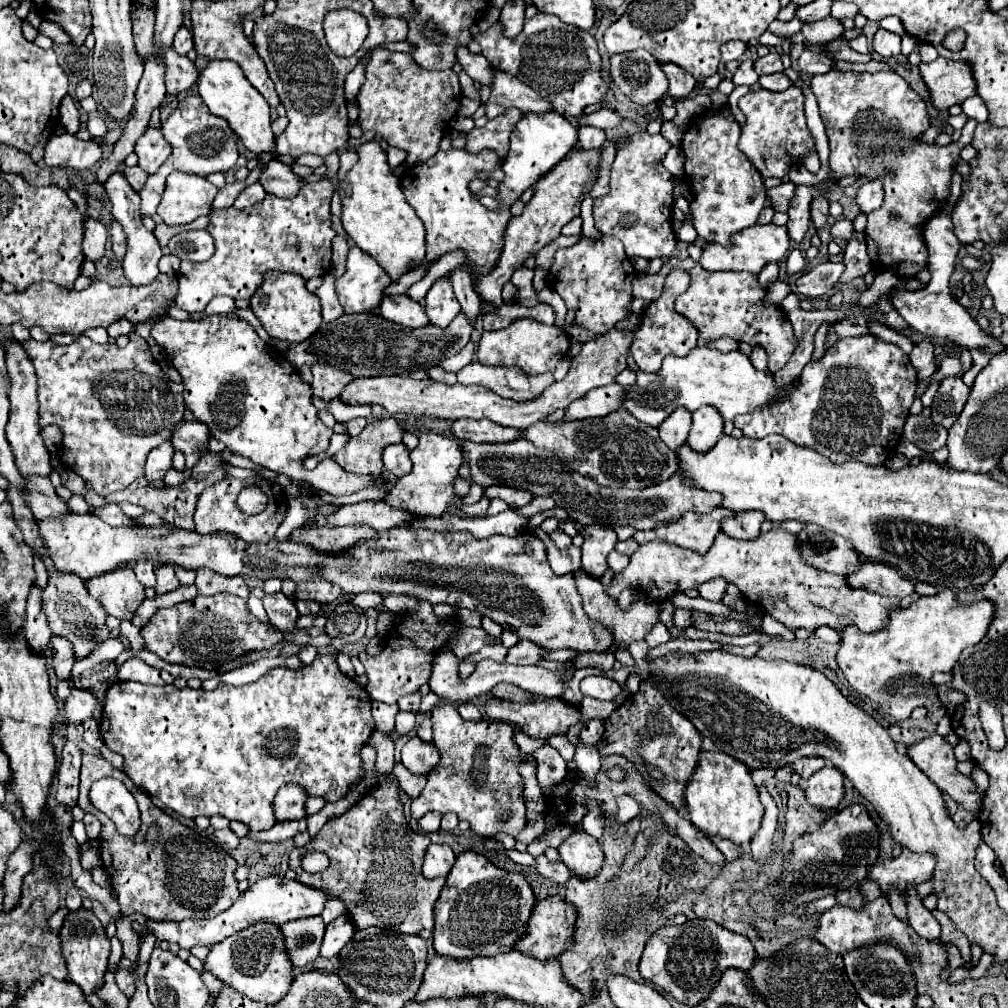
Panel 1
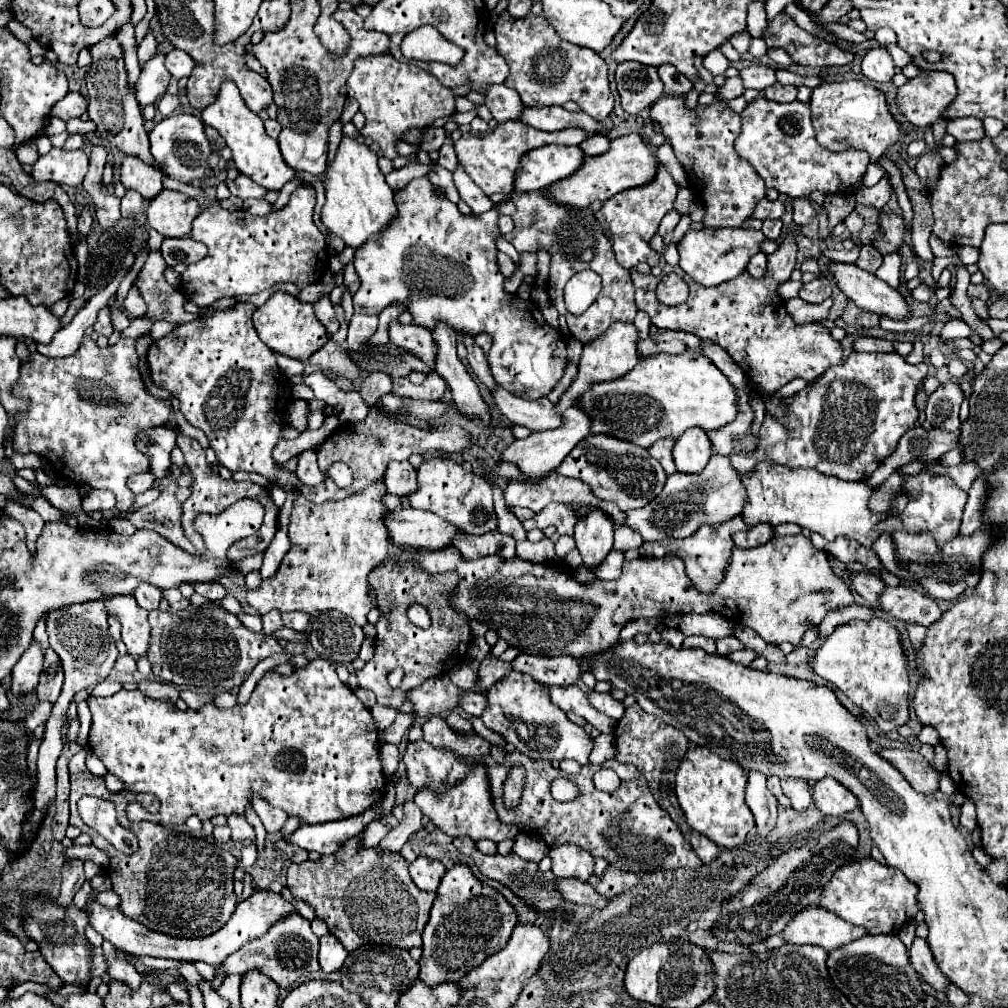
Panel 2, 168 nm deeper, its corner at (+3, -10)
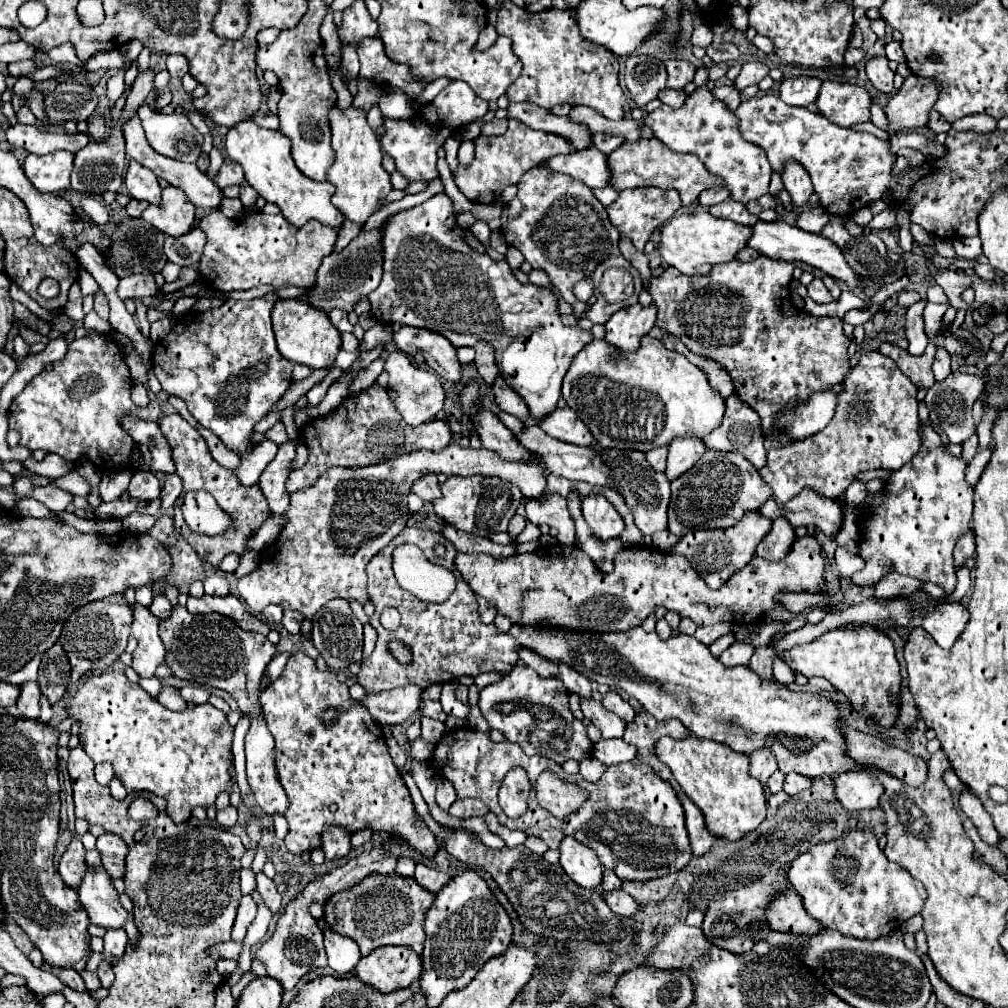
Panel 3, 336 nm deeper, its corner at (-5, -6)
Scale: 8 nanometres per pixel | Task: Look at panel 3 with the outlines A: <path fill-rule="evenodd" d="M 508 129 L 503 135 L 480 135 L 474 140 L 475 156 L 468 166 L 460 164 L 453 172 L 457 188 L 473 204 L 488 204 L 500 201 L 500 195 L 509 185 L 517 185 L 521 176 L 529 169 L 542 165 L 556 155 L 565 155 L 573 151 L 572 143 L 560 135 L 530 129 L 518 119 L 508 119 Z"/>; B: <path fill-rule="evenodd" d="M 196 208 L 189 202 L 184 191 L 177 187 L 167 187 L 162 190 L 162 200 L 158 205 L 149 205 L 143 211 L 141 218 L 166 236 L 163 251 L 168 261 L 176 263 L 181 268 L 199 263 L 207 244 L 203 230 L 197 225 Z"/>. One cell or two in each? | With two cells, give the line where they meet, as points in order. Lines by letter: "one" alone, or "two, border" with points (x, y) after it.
A: one
B: two, border (196, 225), (179, 236), (166, 236)

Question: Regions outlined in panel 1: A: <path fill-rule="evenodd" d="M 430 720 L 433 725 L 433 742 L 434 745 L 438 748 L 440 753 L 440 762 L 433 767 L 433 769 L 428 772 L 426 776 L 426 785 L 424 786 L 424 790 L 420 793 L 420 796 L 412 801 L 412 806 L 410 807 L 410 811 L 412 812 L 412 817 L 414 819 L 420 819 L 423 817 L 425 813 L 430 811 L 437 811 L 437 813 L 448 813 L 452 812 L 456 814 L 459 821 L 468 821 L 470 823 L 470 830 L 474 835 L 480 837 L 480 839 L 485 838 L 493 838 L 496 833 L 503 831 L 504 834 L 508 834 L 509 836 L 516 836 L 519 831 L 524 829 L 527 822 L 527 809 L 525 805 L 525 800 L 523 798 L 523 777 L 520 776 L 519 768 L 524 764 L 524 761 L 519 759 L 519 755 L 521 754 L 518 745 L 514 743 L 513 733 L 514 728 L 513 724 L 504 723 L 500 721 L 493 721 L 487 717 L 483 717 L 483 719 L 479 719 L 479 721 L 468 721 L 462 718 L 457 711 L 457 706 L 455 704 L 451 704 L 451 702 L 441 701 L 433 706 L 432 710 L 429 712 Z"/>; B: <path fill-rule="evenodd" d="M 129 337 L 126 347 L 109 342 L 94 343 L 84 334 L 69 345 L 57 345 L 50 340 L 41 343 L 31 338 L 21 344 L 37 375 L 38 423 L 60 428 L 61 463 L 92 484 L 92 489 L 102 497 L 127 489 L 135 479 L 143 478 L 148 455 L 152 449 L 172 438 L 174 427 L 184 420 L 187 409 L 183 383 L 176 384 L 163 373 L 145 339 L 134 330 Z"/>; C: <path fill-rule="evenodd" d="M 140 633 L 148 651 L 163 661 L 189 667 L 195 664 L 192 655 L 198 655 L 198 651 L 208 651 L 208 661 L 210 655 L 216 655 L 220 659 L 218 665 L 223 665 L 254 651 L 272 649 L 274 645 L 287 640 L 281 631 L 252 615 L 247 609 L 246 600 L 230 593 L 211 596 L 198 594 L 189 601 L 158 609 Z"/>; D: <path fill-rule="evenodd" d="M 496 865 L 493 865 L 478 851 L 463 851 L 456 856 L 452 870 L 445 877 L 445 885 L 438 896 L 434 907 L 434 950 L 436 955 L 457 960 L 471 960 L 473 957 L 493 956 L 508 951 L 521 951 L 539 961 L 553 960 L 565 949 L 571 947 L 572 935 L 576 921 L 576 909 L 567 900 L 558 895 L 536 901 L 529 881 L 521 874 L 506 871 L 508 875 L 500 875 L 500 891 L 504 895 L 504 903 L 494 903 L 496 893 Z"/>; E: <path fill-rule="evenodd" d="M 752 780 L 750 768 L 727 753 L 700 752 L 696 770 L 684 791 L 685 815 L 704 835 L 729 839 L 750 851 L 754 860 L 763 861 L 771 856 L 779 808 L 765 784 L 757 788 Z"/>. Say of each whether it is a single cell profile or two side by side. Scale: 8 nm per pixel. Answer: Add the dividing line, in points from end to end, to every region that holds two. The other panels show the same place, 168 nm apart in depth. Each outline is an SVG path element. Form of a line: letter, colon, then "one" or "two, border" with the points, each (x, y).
A: one
B: one
C: one
D: two, border (537, 901), (532, 906), (525, 928), (511, 947), (512, 949)
E: two, border (758, 788), (757, 793), (763, 807), (763, 814), (757, 830), (749, 841), (748, 849)

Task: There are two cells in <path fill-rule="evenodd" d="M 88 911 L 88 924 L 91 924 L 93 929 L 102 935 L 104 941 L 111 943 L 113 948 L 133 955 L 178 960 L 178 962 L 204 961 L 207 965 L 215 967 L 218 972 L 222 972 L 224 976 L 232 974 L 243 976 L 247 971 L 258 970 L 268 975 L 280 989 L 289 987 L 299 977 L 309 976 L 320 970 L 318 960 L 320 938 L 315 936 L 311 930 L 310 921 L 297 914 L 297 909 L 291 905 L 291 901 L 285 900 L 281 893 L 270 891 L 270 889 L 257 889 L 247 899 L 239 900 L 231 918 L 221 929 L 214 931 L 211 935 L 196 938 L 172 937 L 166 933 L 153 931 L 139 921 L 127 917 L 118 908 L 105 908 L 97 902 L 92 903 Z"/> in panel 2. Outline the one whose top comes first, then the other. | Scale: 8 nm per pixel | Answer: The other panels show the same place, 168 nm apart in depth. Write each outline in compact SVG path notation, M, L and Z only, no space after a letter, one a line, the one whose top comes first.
M257 889L247 899L237 902L231 918L218 931L203 937L180 938L153 931L153 929L145 927L139 921L127 917L118 908L109 909L94 902L88 911L88 924L91 924L93 929L102 935L104 941L111 943L113 948L121 949L126 953L132 953L137 956L178 960L178 962L204 961L207 965L215 968L223 963L233 952L239 951L245 943L265 935L265 932L269 931L270 927L273 927L281 919L285 919L288 915L297 914L297 909L291 905L291 901L285 900L281 893L270 891L270 889Z
M299 914L288 915L270 927L265 935L245 943L239 951L229 955L219 966L217 971L224 976L239 974L244 975L247 971L258 970L268 975L280 989L289 987L299 977L309 976L320 970L318 951L320 949L320 938L315 936L311 930L311 923Z

